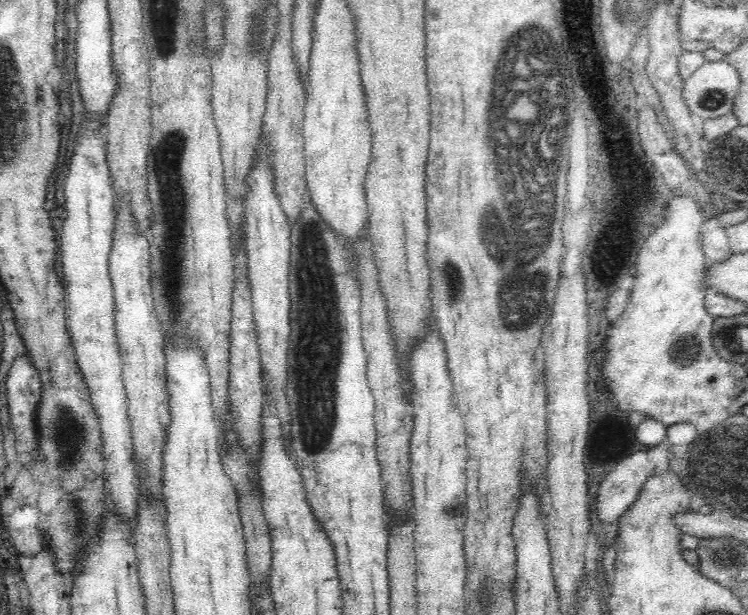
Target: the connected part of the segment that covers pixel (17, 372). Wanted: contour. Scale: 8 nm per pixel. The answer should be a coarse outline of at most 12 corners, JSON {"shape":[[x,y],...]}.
{"shape":[[26,353],[4,378],[17,460],[37,443],[42,381]]}

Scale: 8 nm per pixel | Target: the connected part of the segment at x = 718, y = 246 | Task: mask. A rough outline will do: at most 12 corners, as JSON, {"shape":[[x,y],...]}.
{"shape":[[704,222],[699,242],[708,265],[732,254],[725,229]]}

